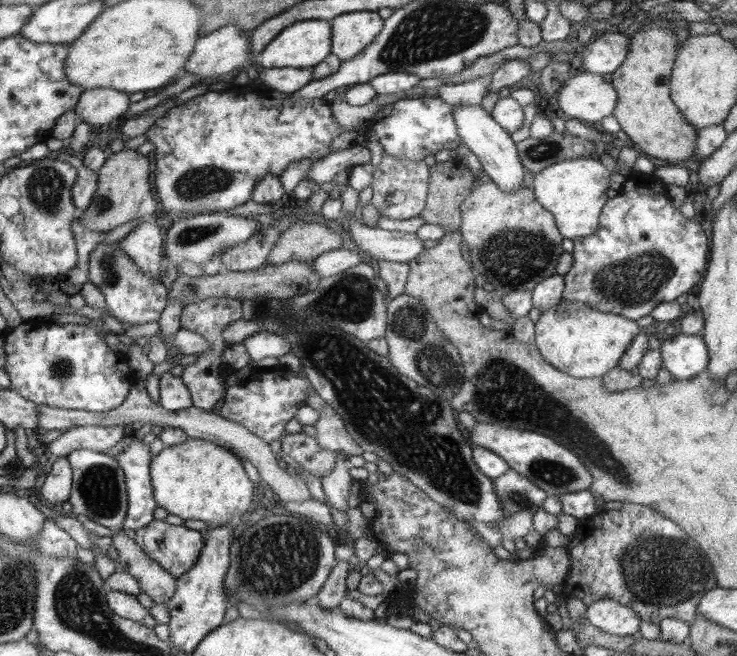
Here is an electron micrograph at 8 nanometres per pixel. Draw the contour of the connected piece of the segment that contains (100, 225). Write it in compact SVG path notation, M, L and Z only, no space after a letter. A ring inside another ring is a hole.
M123 149L108 155L105 163L97 171L94 200L84 210L84 216L81 216L79 220L84 228L94 232L107 232L137 218L152 218L152 214L158 210L156 196L150 184L150 162L146 155L137 153L135 150Z

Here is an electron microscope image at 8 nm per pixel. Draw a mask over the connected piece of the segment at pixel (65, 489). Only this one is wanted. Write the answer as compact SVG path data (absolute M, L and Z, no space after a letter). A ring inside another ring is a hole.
M60 457L52 467L51 472L42 484L40 492L42 496L58 508L59 505L68 500L73 486L73 469L66 457Z

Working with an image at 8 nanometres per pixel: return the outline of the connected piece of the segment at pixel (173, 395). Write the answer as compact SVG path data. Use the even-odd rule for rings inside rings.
M168 372L160 376L159 405L164 410L178 412L194 406L194 400L187 383L177 372Z

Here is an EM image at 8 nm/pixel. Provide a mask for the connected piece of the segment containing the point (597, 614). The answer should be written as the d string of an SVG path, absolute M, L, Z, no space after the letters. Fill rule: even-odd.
M604 598L587 606L585 619L596 628L616 636L630 636L639 630L642 617L618 600Z

